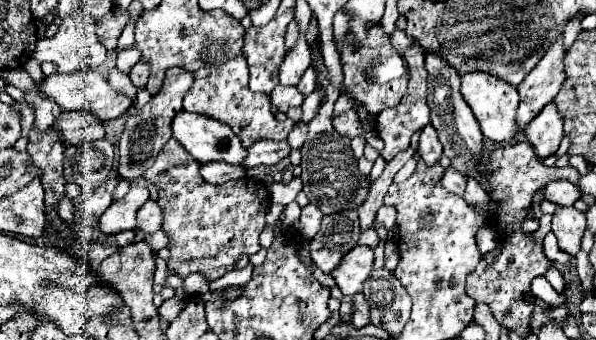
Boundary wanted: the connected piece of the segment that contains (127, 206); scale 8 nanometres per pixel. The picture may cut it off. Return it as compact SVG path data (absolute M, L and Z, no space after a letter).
M134 185L126 197L120 201L114 201L104 215L100 217L100 229L104 233L118 233L124 229L136 227L136 211L150 199L150 193L146 187Z

